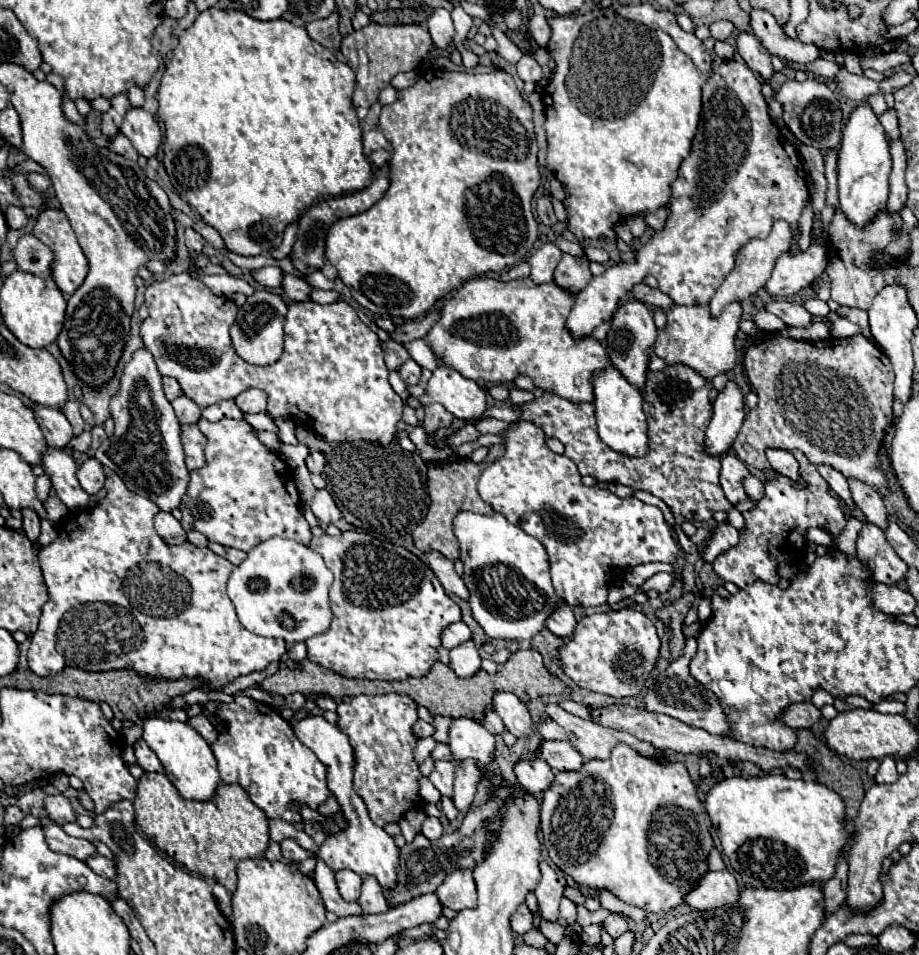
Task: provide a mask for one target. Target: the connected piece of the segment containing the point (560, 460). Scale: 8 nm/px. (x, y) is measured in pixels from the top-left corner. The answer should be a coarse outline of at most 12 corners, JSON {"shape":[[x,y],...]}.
{"shape":[[518,419],[478,493],[544,545],[570,607],[676,561],[658,507],[586,487]]}

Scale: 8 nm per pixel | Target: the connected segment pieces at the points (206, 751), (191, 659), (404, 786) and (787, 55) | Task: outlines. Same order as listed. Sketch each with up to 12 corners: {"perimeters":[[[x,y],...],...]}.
{"perimeters":[[[144,721],[144,741],[184,799],[216,793],[212,749],[188,723]],[[118,475],[38,551],[28,667],[220,689],[246,631],[232,563],[154,531]],[[356,695],[336,727],[384,827],[420,803],[406,695]],[[764,9],[750,11],[762,45],[780,59],[812,63],[818,47],[792,41]]]}

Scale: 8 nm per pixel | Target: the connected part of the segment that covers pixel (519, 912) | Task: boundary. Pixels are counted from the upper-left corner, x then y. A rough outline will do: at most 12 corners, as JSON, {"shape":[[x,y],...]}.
{"shape":[[524,903],[510,917],[512,931],[532,929],[532,913]]}

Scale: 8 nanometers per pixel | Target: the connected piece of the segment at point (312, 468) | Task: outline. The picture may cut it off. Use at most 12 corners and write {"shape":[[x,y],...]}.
{"shape":[[310,453],[306,467],[310,473],[324,471],[324,455]]}

